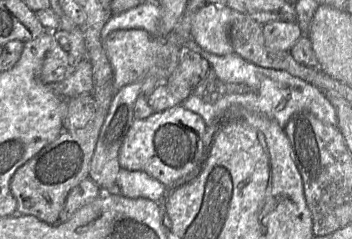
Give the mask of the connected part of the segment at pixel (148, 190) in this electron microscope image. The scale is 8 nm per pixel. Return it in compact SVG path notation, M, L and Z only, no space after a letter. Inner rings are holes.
M123 168L118 173L116 184L124 197L146 198L154 202L160 201L167 189L163 183L146 172Z

